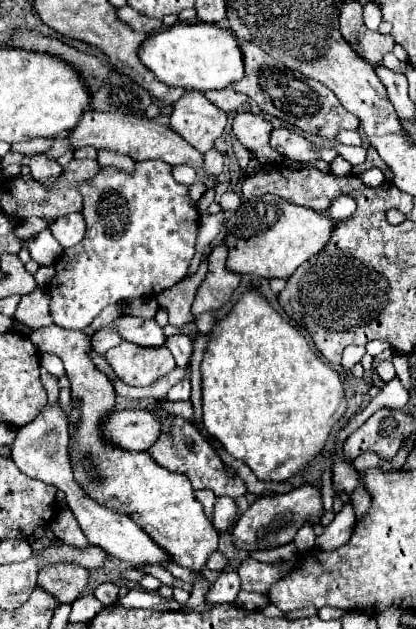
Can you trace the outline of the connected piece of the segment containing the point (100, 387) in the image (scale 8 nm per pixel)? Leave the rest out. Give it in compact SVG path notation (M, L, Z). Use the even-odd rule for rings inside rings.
M50 325L32 331L28 337L38 353L52 353L62 359L66 377L70 379L70 393L78 401L80 419L70 439L68 453L74 479L82 491L98 505L128 515L154 539L154 543L170 553L178 565L200 573L208 555L218 547L216 527L206 517L202 505L194 499L194 489L184 475L160 467L148 451L128 451L104 441L102 423L108 413L114 413L116 393L110 379L92 363L90 335Z

